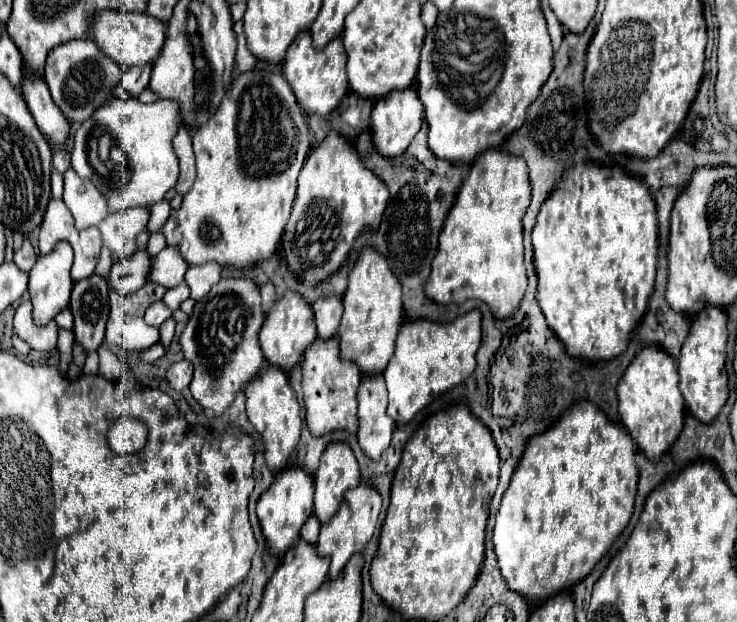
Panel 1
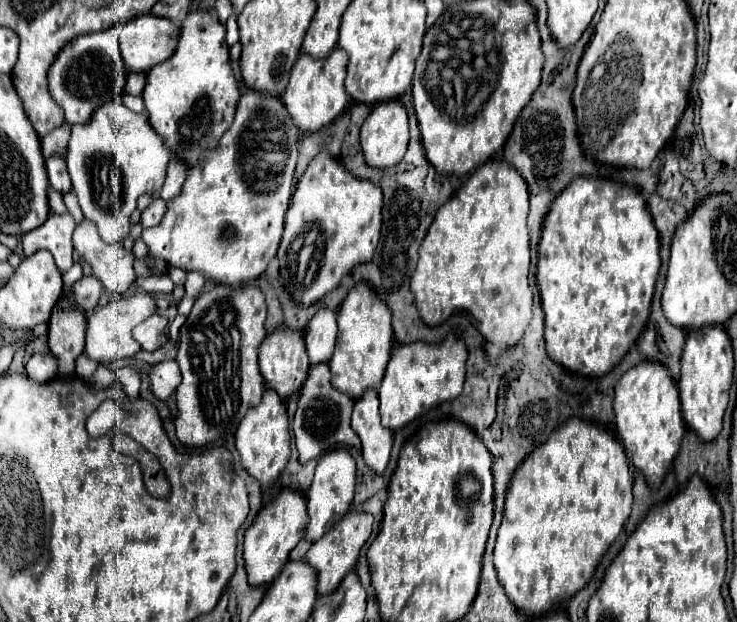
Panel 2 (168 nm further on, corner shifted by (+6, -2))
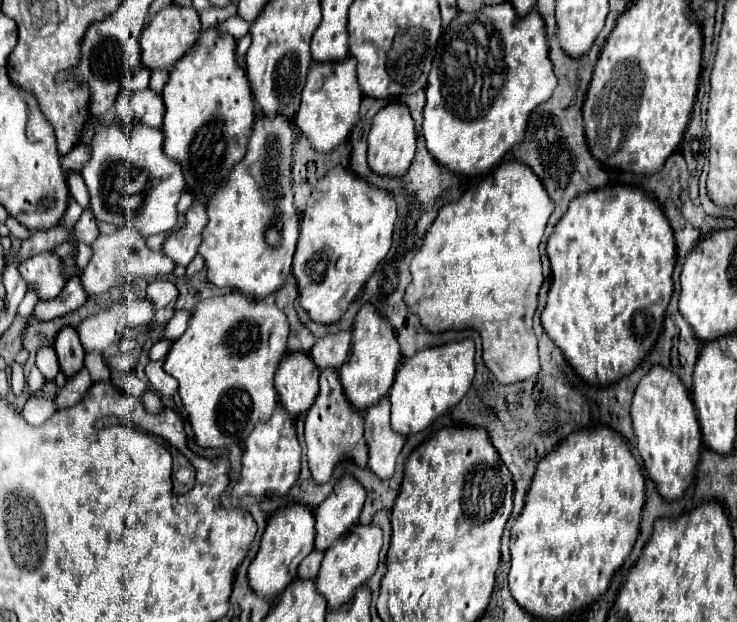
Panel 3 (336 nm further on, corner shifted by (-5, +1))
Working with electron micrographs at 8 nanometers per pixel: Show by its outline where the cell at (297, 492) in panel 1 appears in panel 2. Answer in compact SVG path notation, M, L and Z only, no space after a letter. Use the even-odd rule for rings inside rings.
M281 489L255 517L245 533L245 565L251 585L271 583L283 565L289 561L291 549L303 539L307 527L307 501L293 489Z

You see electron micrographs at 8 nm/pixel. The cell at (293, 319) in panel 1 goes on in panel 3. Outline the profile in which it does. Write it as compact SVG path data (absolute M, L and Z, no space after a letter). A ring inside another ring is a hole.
M288 354L276 372L276 388L280 404L290 416L300 416L310 410L318 396L320 372L312 366L306 354Z

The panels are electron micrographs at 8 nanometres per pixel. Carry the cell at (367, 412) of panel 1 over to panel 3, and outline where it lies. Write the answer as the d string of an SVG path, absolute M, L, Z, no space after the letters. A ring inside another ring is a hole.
M388 398L366 410L364 414L364 440L370 450L368 468L380 478L390 480L396 470L396 458L404 446L404 436L390 428Z

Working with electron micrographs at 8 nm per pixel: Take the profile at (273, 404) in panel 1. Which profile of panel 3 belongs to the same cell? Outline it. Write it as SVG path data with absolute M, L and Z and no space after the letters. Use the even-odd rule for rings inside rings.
M282 404L276 406L268 422L258 422L254 432L246 440L242 454L240 480L234 484L230 496L242 498L244 494L262 498L262 496L284 496L300 476L300 444L294 428L294 420L284 412Z

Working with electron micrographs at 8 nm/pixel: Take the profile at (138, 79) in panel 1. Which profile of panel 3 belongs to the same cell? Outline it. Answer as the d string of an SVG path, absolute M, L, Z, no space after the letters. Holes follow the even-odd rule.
M152 70L152 76L150 76L150 88L154 92L162 92L164 88L164 82L168 82L168 70Z

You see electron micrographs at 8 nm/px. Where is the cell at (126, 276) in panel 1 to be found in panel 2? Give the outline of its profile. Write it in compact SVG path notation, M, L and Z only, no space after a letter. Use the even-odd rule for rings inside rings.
M83 277L81 281L77 281L71 289L69 289L69 295L73 297L73 301L77 301L77 305L81 305L81 309L85 311L91 311L99 305L99 299L103 295L103 287L101 287L101 281L97 277Z

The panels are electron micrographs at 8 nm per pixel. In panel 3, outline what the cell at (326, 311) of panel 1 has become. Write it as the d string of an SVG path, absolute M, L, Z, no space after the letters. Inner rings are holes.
M352 332L328 334L314 344L314 348L310 350L310 358L318 370L324 370L324 368L338 370L348 358L350 342L352 342Z

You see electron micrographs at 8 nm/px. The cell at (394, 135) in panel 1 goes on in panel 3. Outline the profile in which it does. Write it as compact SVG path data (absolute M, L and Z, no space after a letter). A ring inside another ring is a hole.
M392 102L384 106L372 122L372 130L368 136L368 164L378 176L404 176L410 168L416 150L416 130L414 120L406 108L406 104Z

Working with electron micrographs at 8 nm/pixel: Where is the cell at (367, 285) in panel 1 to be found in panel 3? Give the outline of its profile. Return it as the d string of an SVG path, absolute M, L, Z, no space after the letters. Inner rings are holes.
M362 306L352 326L350 356L344 362L344 366L340 366L340 382L354 410L364 412L368 410L368 406L374 406L380 398L388 396L400 360L400 348L390 322L386 318L380 318L380 314L372 310L372 306Z

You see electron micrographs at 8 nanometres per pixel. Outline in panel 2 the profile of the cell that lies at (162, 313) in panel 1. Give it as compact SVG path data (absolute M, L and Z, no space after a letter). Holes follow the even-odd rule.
M155 313L133 329L133 339L145 349L155 351L167 341L167 317Z

